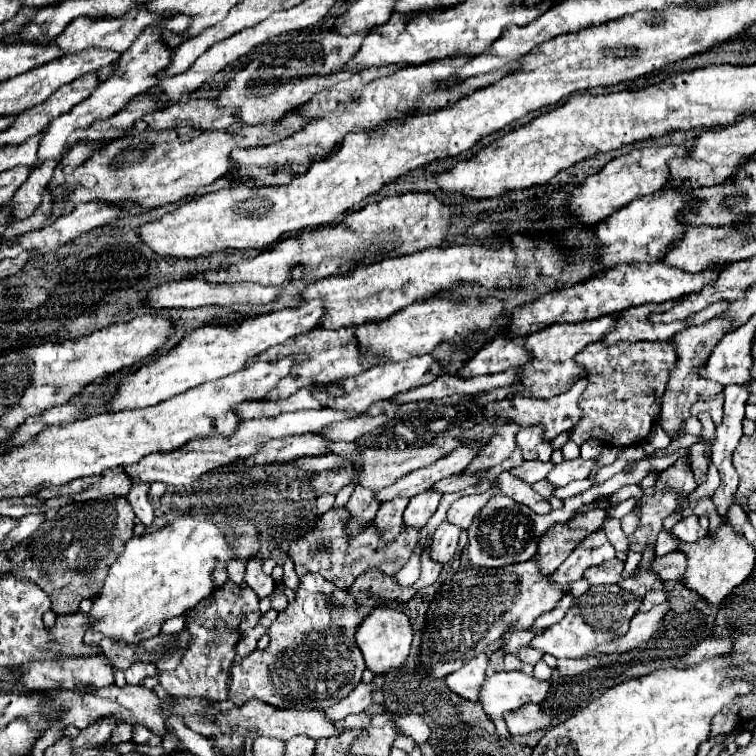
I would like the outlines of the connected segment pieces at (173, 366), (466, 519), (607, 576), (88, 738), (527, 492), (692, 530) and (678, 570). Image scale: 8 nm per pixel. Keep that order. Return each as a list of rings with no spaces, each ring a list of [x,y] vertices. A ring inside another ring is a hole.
[[[321,299],[305,301],[299,307],[279,309],[267,315],[249,317],[233,325],[207,325],[189,335],[185,335],[179,345],[175,345],[167,355],[157,357],[155,361],[143,365],[137,373],[129,375],[119,393],[107,403],[107,411],[123,411],[123,409],[139,409],[157,405],[165,399],[171,399],[187,389],[203,385],[207,381],[221,379],[229,373],[239,371],[249,359],[267,351],[269,347],[281,345],[295,335],[303,335],[319,327],[319,319],[327,313]]]
[[[487,491],[487,493],[483,493],[483,495],[465,495],[465,497],[457,499],[457,501],[451,505],[449,513],[447,513],[447,521],[455,523],[455,525],[459,525],[459,527],[463,527],[463,529],[467,529],[467,527],[471,525],[473,517],[475,517],[475,513],[479,511],[479,507],[483,507],[483,505],[489,501],[489,497],[491,497],[491,495],[489,495],[489,491]]]
[[[615,557],[615,559],[611,559],[611,561],[601,563],[601,565],[589,567],[583,577],[585,577],[591,585],[609,585],[609,583],[617,583],[617,581],[621,579],[621,573],[623,573],[623,561],[619,561],[619,559]]]
[[[113,717],[109,719],[101,719],[97,723],[93,723],[93,727],[89,727],[87,731],[81,731],[79,737],[73,741],[73,747],[95,747],[95,745],[103,745],[109,741],[113,729],[117,727],[117,721]]]
[[[503,471],[499,475],[499,483],[501,483],[501,489],[513,497],[515,501],[531,507],[535,513],[551,513],[551,505],[547,503],[547,499],[543,499],[529,483],[525,483],[523,479],[511,475],[509,471]]]
[[[697,515],[683,517],[679,523],[675,523],[675,527],[671,531],[681,541],[697,541],[697,539],[705,537],[705,531],[699,527],[699,517]]]
[[[681,551],[669,553],[665,557],[660,557],[655,554],[653,561],[653,569],[659,571],[659,577],[663,581],[671,581],[671,579],[681,579],[681,575],[687,573],[687,559]]]

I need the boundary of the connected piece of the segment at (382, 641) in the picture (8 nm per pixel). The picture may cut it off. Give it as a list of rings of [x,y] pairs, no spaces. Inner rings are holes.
[[[375,607],[375,611],[371,611],[367,615],[367,619],[363,619],[361,625],[357,627],[355,639],[357,639],[357,645],[363,653],[365,665],[373,673],[381,675],[381,673],[387,673],[387,671],[401,667],[401,663],[407,659],[409,649],[411,649],[413,629],[411,629],[411,623],[403,611],[397,611],[391,607]]]

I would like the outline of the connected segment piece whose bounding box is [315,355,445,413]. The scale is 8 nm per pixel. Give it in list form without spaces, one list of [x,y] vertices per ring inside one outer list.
[[[423,355],[423,357],[411,357],[407,361],[399,361],[399,363],[385,363],[385,365],[375,365],[367,371],[363,371],[361,375],[357,377],[349,377],[349,379],[343,379],[341,385],[343,385],[343,391],[345,395],[343,397],[329,397],[327,393],[317,393],[315,397],[321,401],[323,407],[333,407],[333,409],[343,409],[343,411],[357,411],[357,413],[363,413],[367,411],[373,403],[381,401],[381,399],[389,399],[389,397],[395,397],[399,393],[405,393],[413,387],[421,387],[421,385],[427,385],[431,381],[435,381],[441,373],[443,373],[445,365],[437,363],[431,355]]]

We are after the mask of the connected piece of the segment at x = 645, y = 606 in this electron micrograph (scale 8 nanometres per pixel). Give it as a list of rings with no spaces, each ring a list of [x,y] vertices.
[[[650,591],[644,596],[643,603],[638,611],[649,611],[653,606],[663,603],[666,599],[667,593],[665,591]]]

